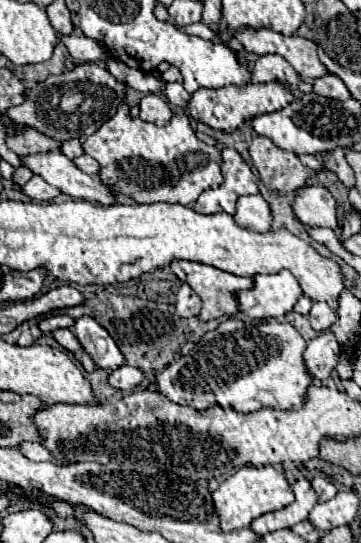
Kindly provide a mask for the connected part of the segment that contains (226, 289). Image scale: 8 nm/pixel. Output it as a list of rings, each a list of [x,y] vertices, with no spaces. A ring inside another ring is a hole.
[[[179,259],[172,261],[169,267],[181,281],[189,283],[191,289],[201,297],[203,307],[199,319],[203,321],[233,317],[239,311],[235,291],[253,285],[253,279],[249,277],[237,277],[203,263]]]

